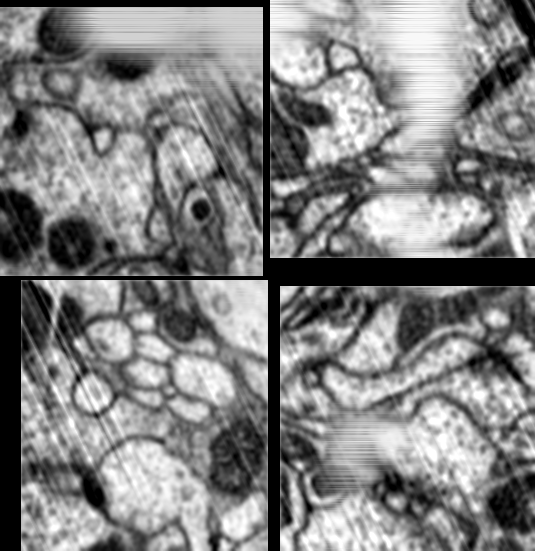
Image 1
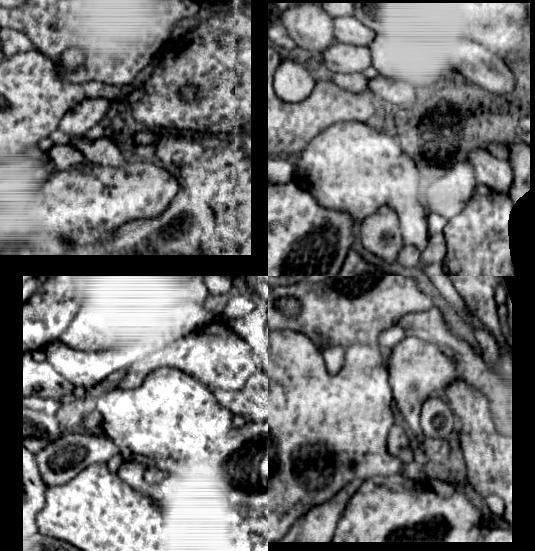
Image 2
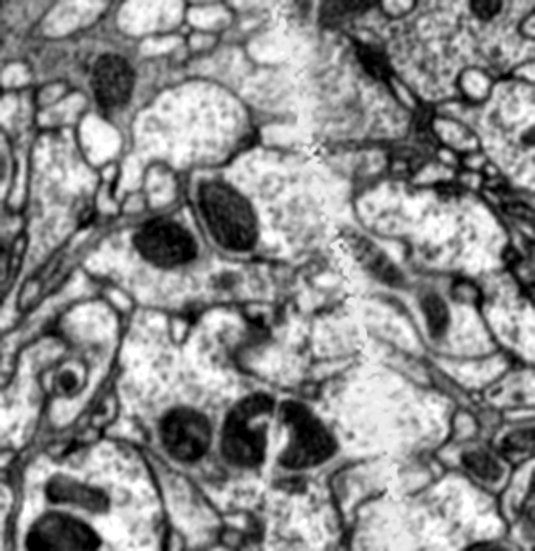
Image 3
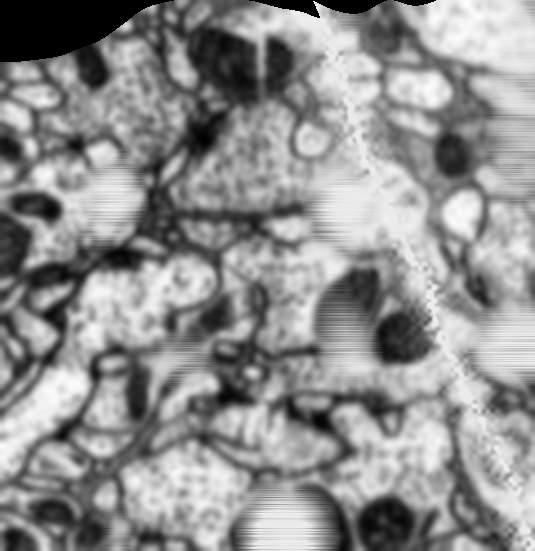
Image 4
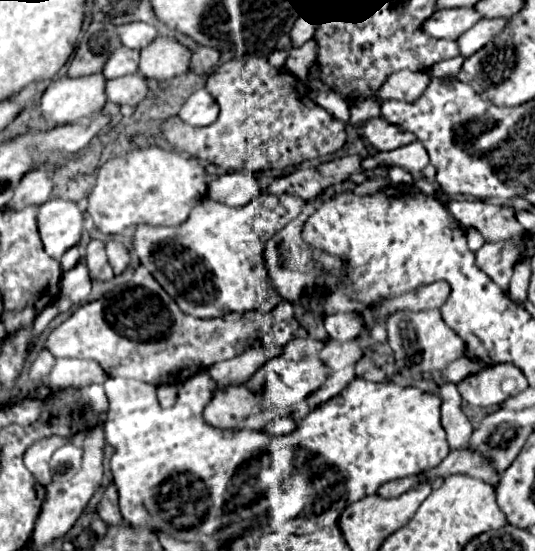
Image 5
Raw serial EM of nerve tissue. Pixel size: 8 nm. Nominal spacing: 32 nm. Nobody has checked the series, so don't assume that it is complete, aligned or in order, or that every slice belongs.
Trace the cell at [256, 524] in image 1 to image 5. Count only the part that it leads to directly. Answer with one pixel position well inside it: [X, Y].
[59, 222]

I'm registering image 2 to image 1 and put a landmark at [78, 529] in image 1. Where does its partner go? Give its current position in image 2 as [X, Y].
[289, 218]

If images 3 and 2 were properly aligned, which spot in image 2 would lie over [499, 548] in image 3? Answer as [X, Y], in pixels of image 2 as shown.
[45, 539]

